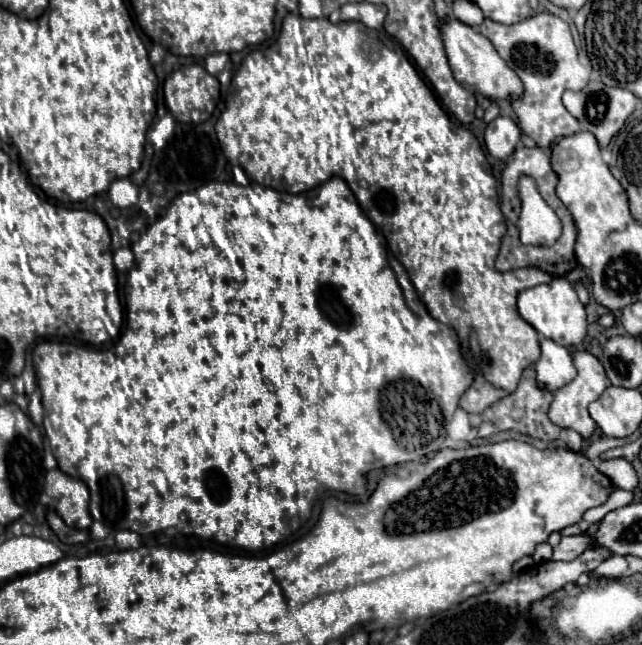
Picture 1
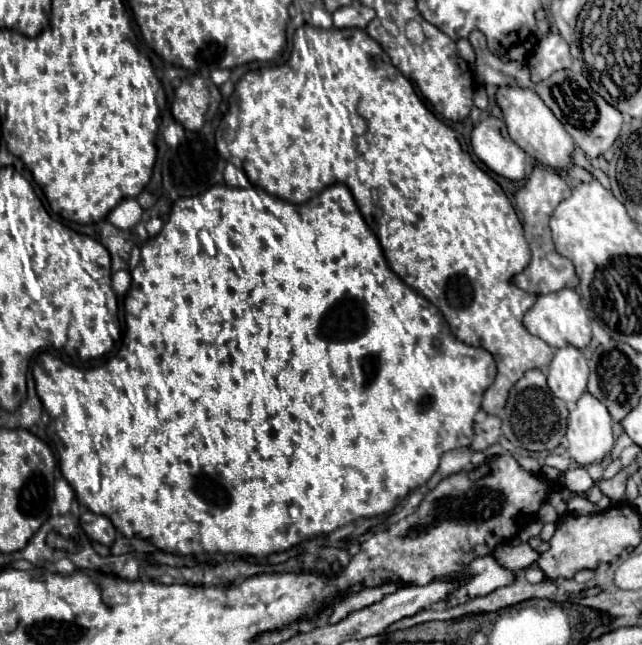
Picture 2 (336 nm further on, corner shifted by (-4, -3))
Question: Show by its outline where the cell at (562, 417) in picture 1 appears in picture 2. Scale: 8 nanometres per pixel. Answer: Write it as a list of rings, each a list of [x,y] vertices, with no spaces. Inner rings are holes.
[[[585,392],[577,402],[575,402],[575,408],[569,412],[569,418],[567,418],[567,450],[571,454],[571,458],[583,466],[587,464],[595,464],[595,462],[601,462],[605,454],[611,452],[613,448],[613,420],[611,420],[611,414],[609,410],[589,392]]]

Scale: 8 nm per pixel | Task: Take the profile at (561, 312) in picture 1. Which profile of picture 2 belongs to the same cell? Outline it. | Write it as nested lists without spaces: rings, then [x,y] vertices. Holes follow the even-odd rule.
[[[557,290],[549,292],[537,298],[533,308],[525,314],[523,324],[525,328],[533,334],[545,340],[549,346],[559,348],[559,346],[579,346],[579,350],[587,348],[591,341],[591,316],[594,316],[592,310],[585,310],[581,306],[581,296],[575,290]]]

